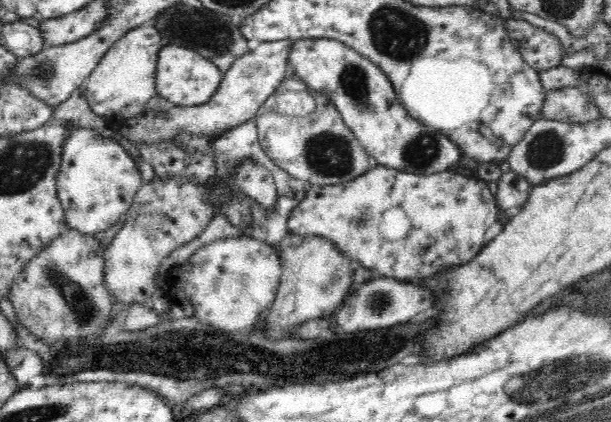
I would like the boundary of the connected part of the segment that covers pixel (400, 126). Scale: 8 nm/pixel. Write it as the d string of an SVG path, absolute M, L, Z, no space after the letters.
M328 38L293 41L287 67L289 74L295 73L310 92L328 96L374 164L416 175L432 175L462 161L454 140L414 119L396 98L388 76L345 43Z

